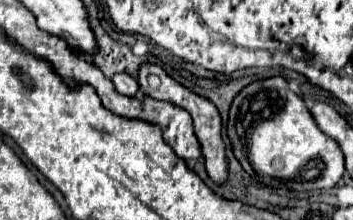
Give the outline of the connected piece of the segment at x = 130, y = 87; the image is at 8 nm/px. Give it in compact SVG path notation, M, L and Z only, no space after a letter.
M119 73L111 81L115 85L115 91L121 93L121 95L125 95L125 97L133 97L139 91L139 83L133 77L129 77L127 73Z

